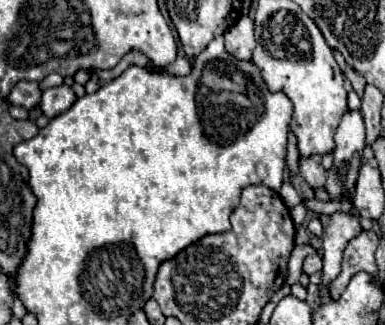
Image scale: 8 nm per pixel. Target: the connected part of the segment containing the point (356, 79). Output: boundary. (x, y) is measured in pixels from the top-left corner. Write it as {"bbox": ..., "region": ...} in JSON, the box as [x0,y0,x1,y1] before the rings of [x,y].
{"bbox":[345,66,365,98],"region":[[[351,66],[345,70],[345,78],[351,82],[351,86],[353,86],[353,90],[363,98],[363,88],[365,88],[365,78],[357,72],[357,70],[353,70]]]}

